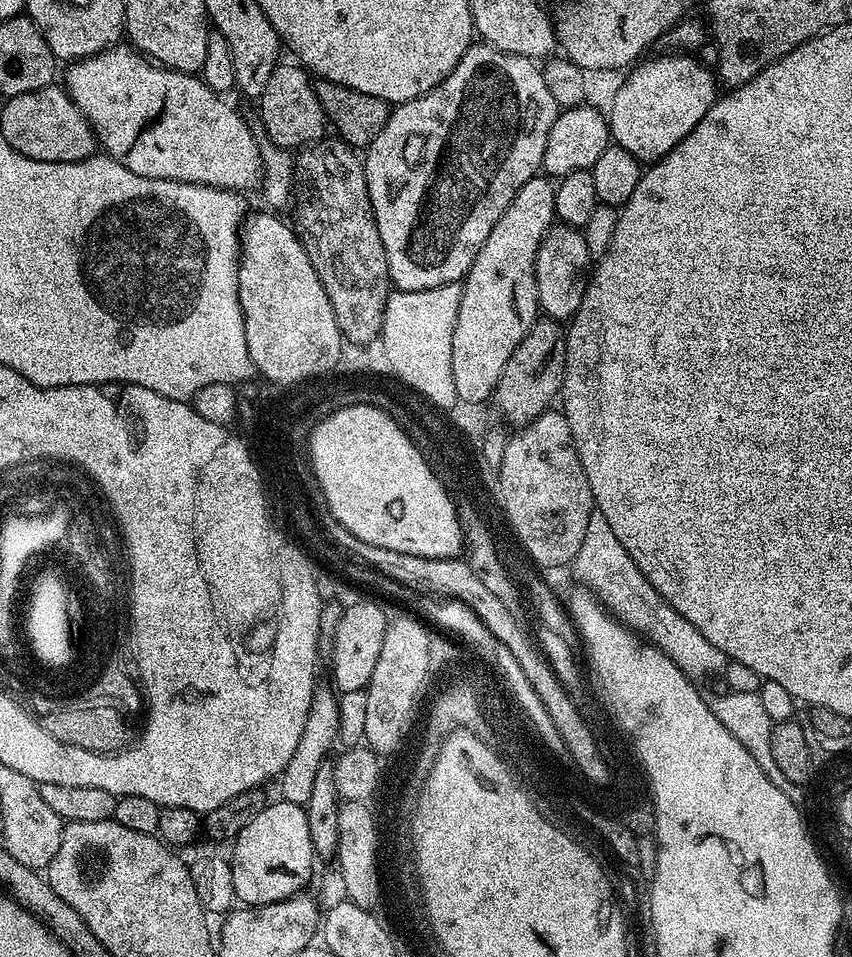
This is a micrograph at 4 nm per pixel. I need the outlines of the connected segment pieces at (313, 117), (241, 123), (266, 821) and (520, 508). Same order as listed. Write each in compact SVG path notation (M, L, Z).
M277 63L266 82L266 90L258 98L260 120L271 143L285 150L297 150L311 140L323 138L326 119L313 77L299 63L284 63Z
M117 46L97 56L85 56L83 60L69 63L67 68L66 91L92 123L99 147L105 148L104 152L111 159L134 174L155 180L181 180L187 184L227 188L241 194L261 187L265 175L264 160L260 157L261 141L256 141L247 122L224 101L225 97L205 84L199 75L173 72L131 46Z
M277 799L277 804L265 803L256 816L252 816L248 825L234 839L236 849L230 852L233 870L233 884L237 901L248 906L278 903L303 893L312 876L312 835L308 813L301 805L292 801Z
M549 410L543 412L537 420L531 420L528 424L523 425L518 431L517 438L512 442L511 447L508 448L507 460L504 460L504 496L508 503L508 513L512 518L513 523L516 524L516 528L519 528L520 536L523 536L524 544L528 545L529 554L534 554L536 558L532 562L533 565L539 564L560 564L564 563L564 560L568 560L572 553L576 552L576 548L579 547L581 536L586 535L586 528L590 526L592 517L598 508L598 500L594 495L594 484L590 479L589 473L583 473L580 468L577 468L577 455L572 452L573 446L569 444L571 438L571 430L568 425L568 420L564 417L563 411Z

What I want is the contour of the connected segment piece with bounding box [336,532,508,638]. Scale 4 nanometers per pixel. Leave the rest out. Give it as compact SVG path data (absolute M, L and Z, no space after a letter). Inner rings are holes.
M336 532L336 536L340 536L340 540L344 540L343 551L349 557L355 558L363 565L376 569L382 575L390 577L396 583L400 583L407 590L411 590L416 594L427 594L433 598L459 600L485 623L486 629L490 630L490 633L494 634L495 638L500 637L500 634L506 630L506 626L504 626L504 618L508 618L504 614L508 608L506 602L503 601L500 594L491 591L478 578L467 559L439 560L438 558L422 558L414 554L404 554L382 546L374 546L370 542L362 542L358 538L348 540L348 536L344 536L344 532Z

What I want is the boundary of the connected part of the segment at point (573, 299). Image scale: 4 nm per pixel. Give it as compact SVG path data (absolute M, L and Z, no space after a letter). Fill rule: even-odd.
M571 226L558 228L549 231L540 244L536 255L536 285L540 295L541 309L551 319L564 322L575 317L580 311L580 300L584 296L590 264L588 268L588 244L584 241L582 234L584 232ZM567 316L572 317L567 318Z

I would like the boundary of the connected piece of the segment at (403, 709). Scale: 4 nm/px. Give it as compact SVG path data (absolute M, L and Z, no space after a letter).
M396 620L389 623L378 666L370 678L368 709L366 710L364 740L380 757L392 758L404 744L404 739L413 734L416 726L412 716L420 694L428 685L428 647L424 634L426 627L416 620Z

